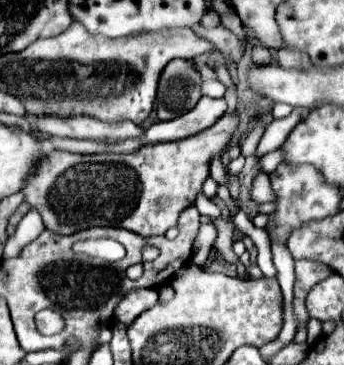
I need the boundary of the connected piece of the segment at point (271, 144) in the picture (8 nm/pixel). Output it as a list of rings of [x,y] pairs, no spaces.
[[[293,109],[293,113],[291,113],[287,119],[277,119],[277,121],[273,121],[273,123],[267,127],[267,131],[263,133],[263,137],[261,137],[259,145],[257,145],[255,157],[259,159],[259,157],[263,157],[263,155],[269,153],[269,151],[279,149],[279,147],[285,143],[287,135],[293,131],[293,127],[297,125],[299,119],[301,119],[301,109]]]

